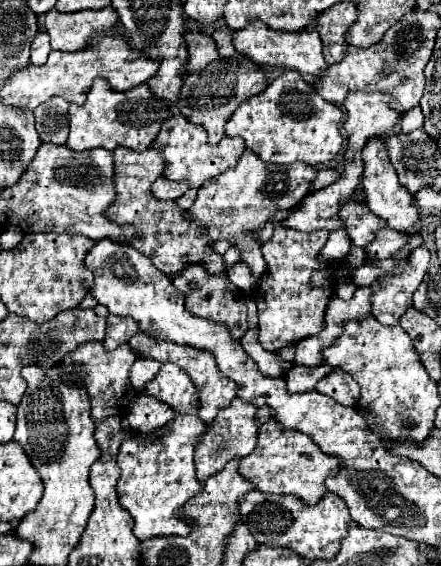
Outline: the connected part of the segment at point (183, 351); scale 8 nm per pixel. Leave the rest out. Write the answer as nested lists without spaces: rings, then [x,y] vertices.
[[[136,332],[130,338],[130,346],[136,348],[144,358],[152,358],[152,360],[158,360],[158,362],[176,362],[182,370],[186,370],[186,374],[192,378],[192,382],[198,388],[200,396],[198,416],[207,424],[214,420],[218,410],[226,408],[236,398],[236,384],[230,378],[222,376],[222,372],[214,364],[214,356],[210,352],[196,350],[196,348],[190,348],[190,346],[170,344],[170,342],[164,342],[164,340],[154,340],[154,338],[150,338],[150,336],[142,334],[142,332]]]

